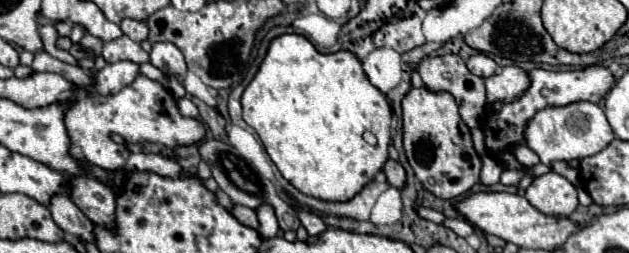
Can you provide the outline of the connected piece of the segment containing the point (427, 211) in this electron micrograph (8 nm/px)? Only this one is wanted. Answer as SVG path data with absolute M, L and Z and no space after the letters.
M421 205L417 206L417 213L420 217L437 224L442 224L445 219L445 216L442 213Z

